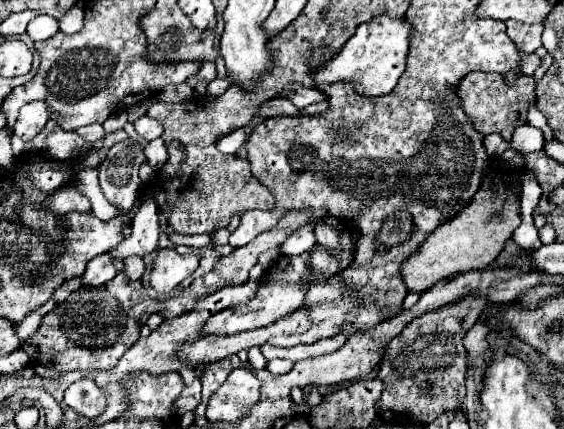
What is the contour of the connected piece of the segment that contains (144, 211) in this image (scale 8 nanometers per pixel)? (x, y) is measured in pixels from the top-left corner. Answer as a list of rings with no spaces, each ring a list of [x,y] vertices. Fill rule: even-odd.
[[[147,193],[139,211],[133,217],[131,237],[123,239],[109,253],[115,255],[113,259],[125,259],[125,257],[131,257],[131,255],[145,257],[145,255],[153,253],[157,249],[159,233],[161,233],[161,225],[159,225],[159,219],[157,219],[157,205],[153,203],[151,195]]]

